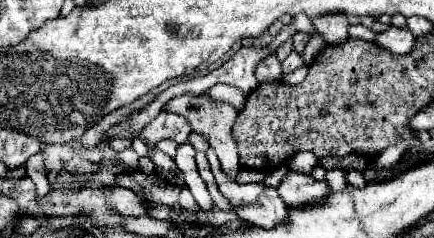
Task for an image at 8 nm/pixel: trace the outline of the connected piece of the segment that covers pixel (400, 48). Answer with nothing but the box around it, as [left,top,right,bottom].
[375,27,415,53]

